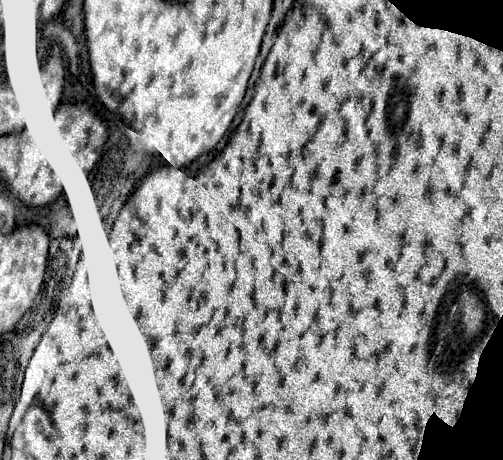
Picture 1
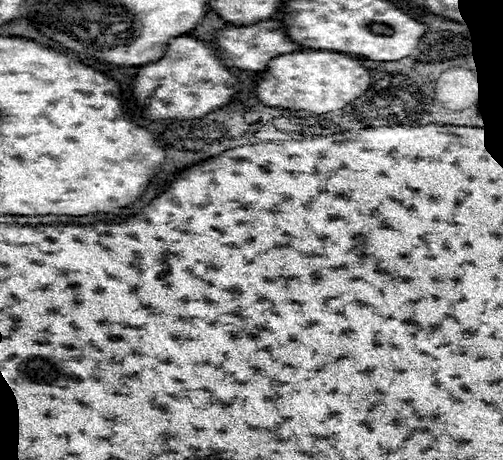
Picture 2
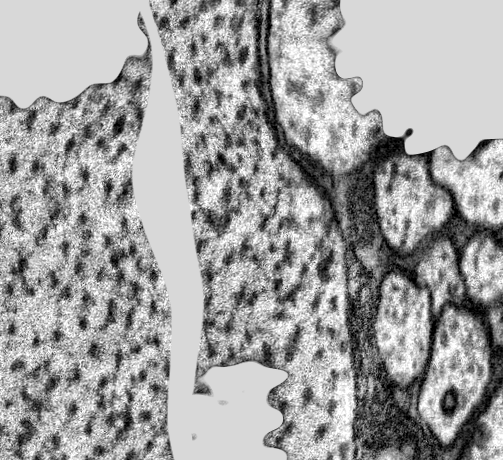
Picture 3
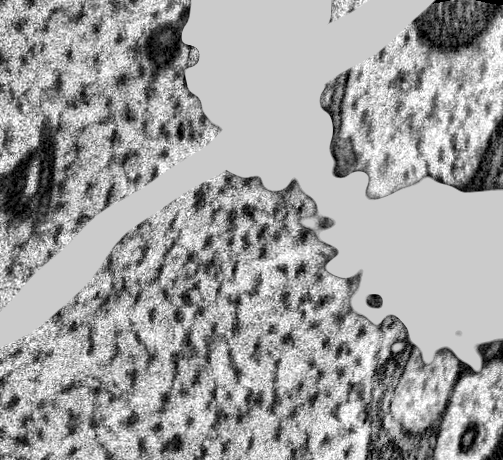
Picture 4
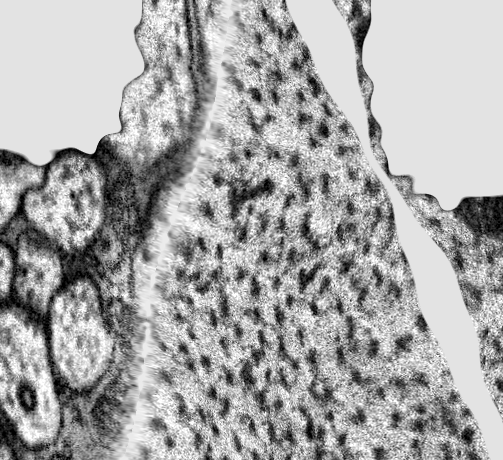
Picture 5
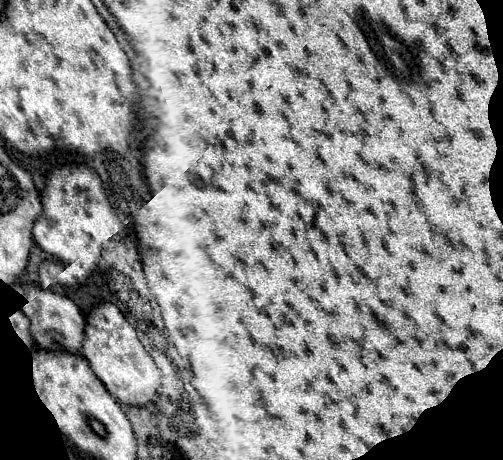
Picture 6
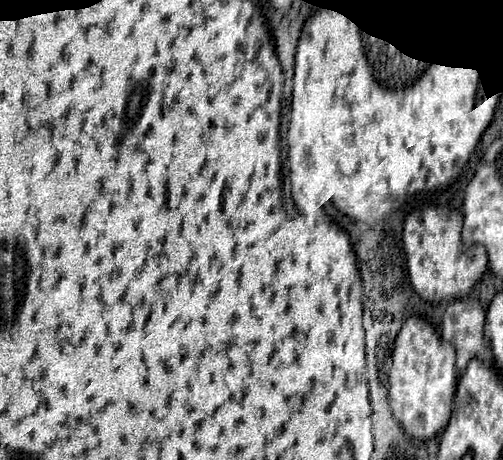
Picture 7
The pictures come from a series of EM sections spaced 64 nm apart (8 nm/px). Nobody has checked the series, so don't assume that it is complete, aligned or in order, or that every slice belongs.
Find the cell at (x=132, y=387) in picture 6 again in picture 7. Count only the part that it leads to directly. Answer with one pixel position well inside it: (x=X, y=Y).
(x=423, y=380)

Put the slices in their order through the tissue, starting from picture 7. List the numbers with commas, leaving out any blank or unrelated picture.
7, 1, 3, 2, 5, 4, 6

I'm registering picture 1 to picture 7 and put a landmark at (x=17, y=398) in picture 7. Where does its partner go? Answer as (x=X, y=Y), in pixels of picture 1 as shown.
(x=373, y=419)

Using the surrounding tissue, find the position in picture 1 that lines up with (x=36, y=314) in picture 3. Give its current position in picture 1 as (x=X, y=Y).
(x=347, y=361)

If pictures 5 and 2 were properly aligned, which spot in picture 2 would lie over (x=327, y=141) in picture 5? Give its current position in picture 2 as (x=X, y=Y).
(x=127, y=342)

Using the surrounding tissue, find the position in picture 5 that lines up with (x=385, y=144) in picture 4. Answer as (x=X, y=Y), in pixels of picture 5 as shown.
(x=143, y=88)

